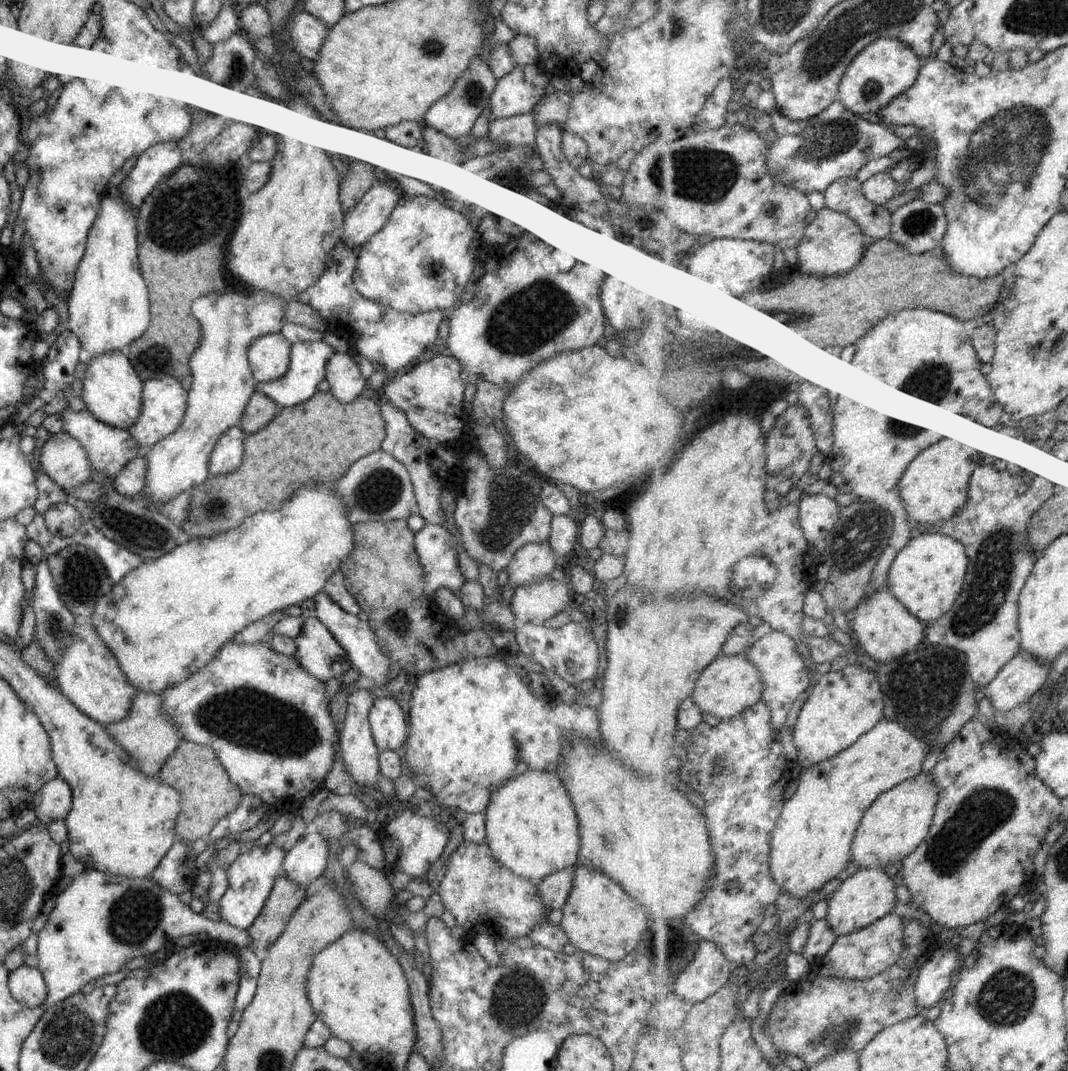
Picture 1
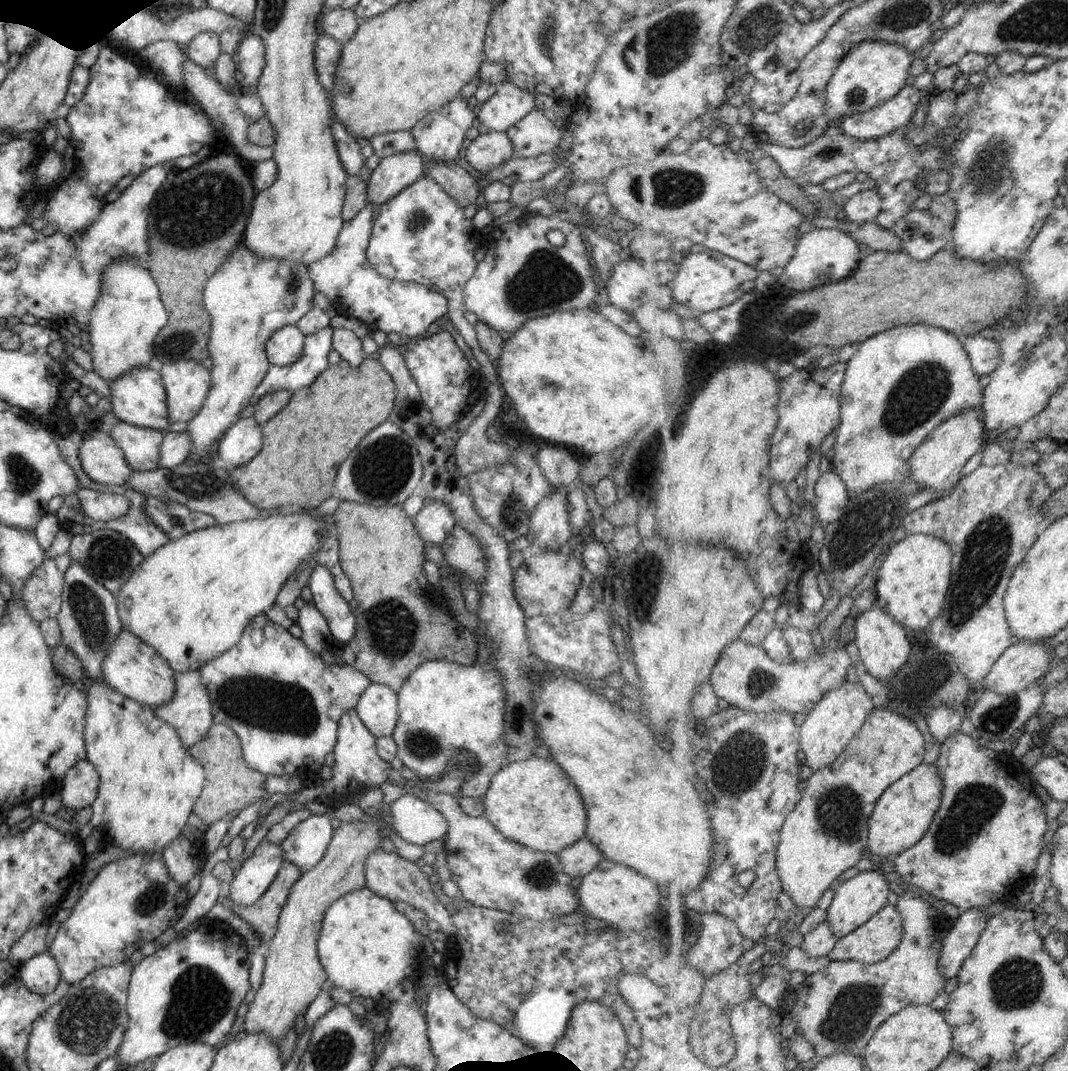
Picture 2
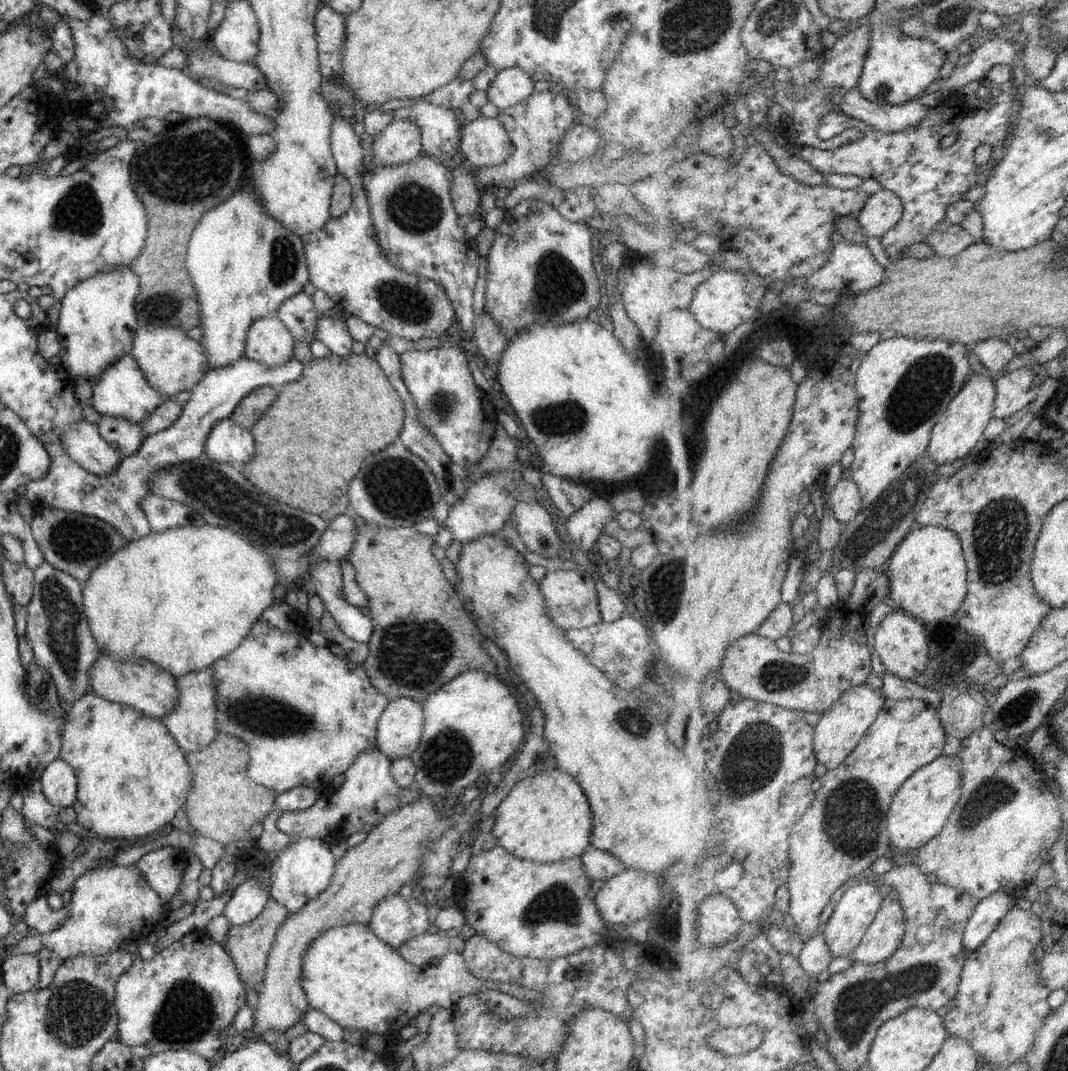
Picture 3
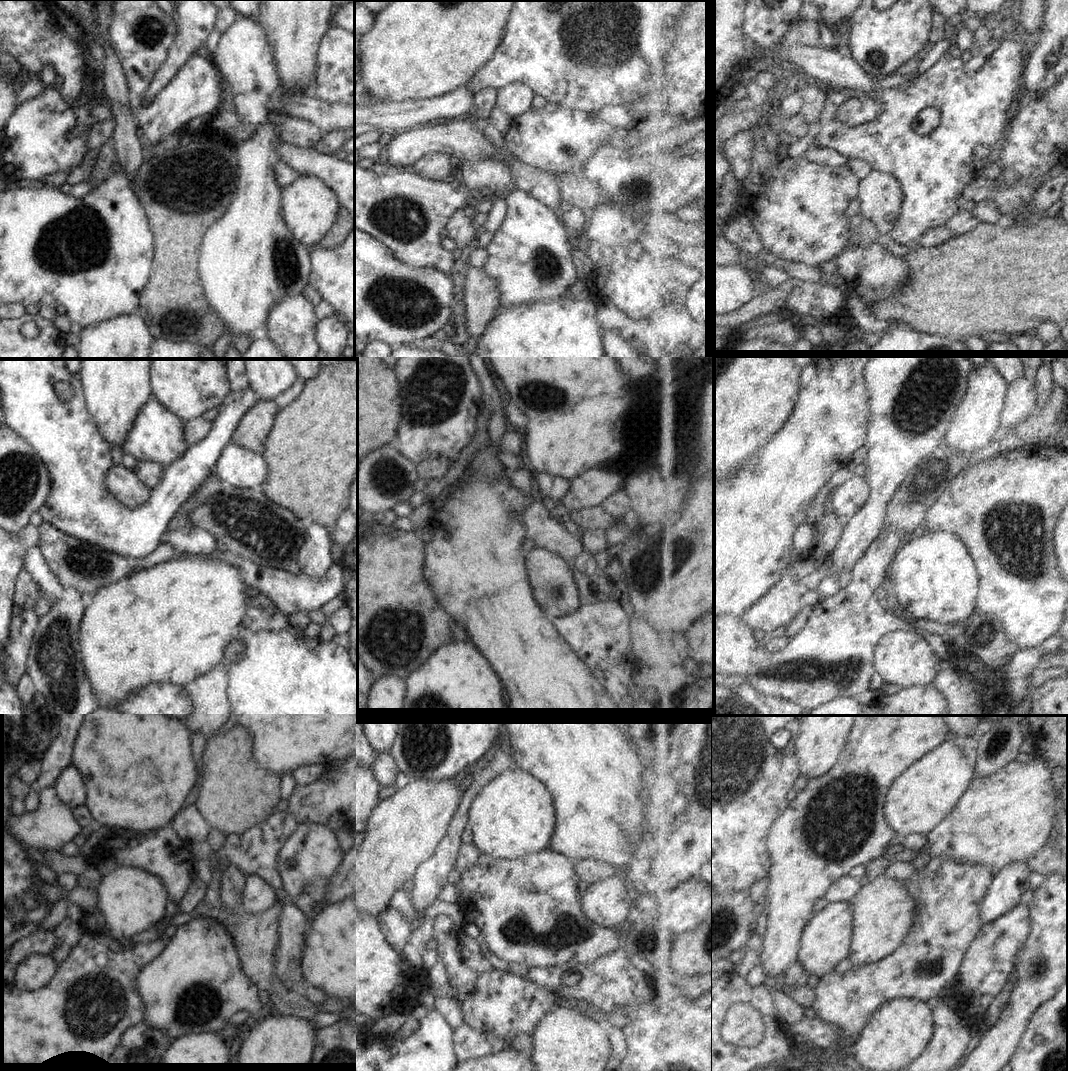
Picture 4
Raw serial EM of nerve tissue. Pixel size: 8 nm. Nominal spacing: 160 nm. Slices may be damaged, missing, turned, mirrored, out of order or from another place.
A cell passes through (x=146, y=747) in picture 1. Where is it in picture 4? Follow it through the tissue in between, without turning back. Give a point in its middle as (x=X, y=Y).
(x=211, y=709)

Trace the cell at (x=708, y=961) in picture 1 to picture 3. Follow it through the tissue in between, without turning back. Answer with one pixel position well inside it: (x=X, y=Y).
(x=721, y=923)

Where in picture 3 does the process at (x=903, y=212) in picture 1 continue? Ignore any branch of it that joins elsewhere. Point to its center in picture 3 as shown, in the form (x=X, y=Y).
(x=950, y=240)

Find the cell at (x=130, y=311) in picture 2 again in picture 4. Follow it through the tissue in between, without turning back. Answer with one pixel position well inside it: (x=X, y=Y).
(x=115, y=381)

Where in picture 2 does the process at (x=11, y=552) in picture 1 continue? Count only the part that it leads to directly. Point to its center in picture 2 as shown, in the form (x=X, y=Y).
(x=12, y=551)

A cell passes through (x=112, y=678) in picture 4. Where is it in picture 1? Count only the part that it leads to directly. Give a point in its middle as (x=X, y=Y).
(x=166, y=620)

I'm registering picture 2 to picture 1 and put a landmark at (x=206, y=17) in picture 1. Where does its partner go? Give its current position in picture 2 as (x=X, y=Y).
(x=204, y=49)

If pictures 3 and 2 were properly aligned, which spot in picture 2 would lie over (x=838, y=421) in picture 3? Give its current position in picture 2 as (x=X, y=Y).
(x=833, y=412)

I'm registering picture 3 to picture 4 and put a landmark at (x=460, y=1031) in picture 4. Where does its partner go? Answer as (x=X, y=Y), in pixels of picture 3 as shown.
(x=468, y=1031)

